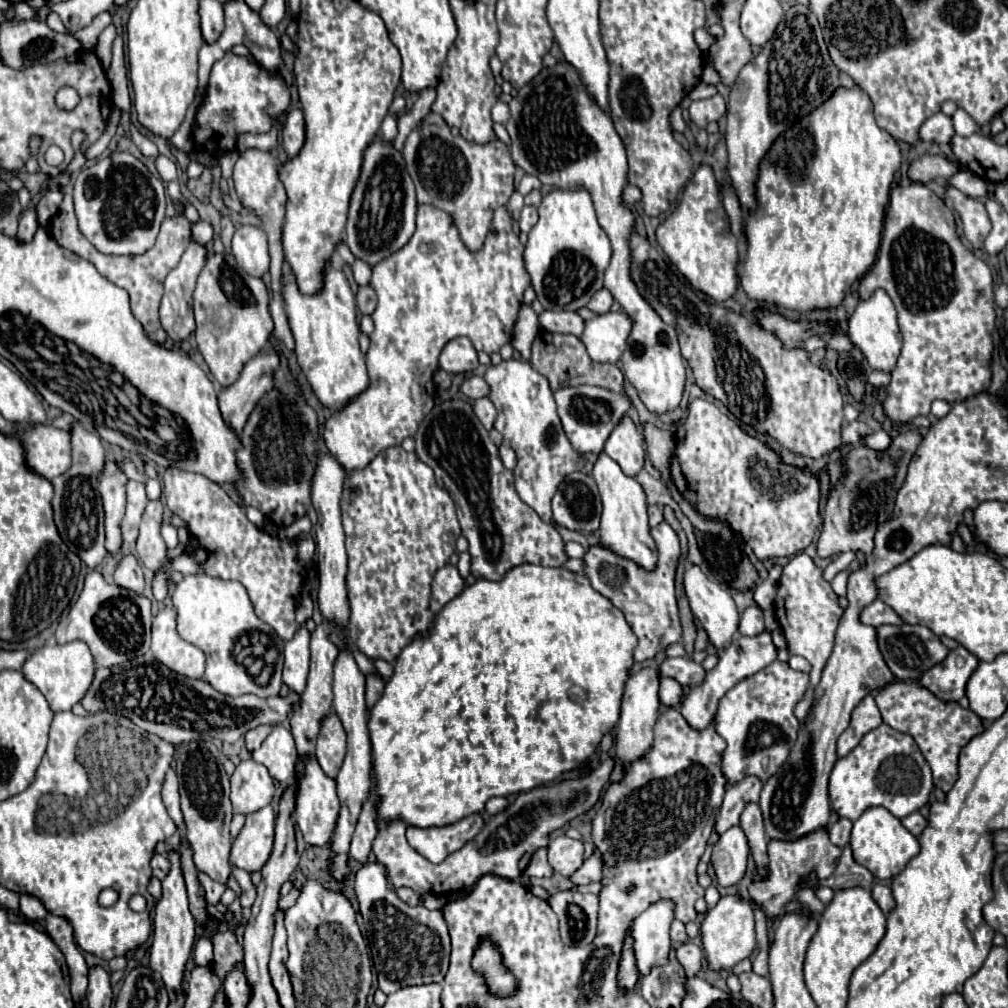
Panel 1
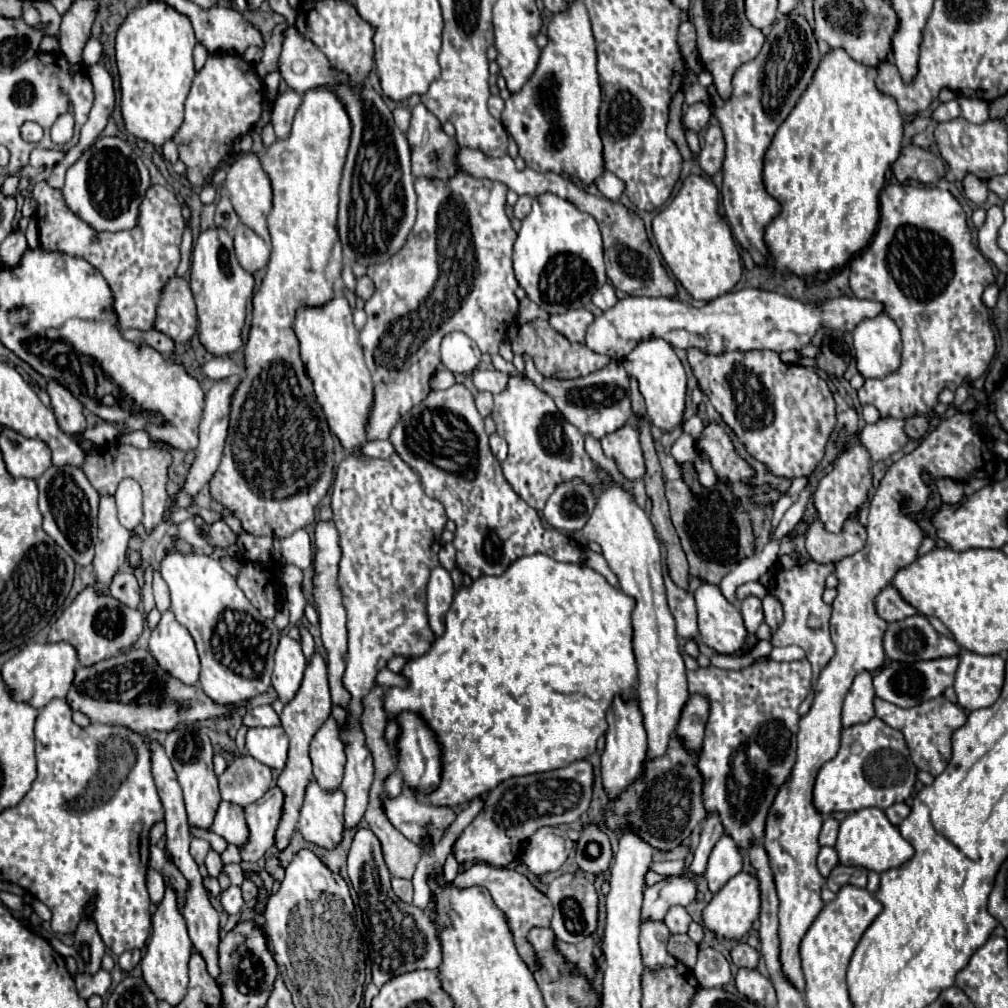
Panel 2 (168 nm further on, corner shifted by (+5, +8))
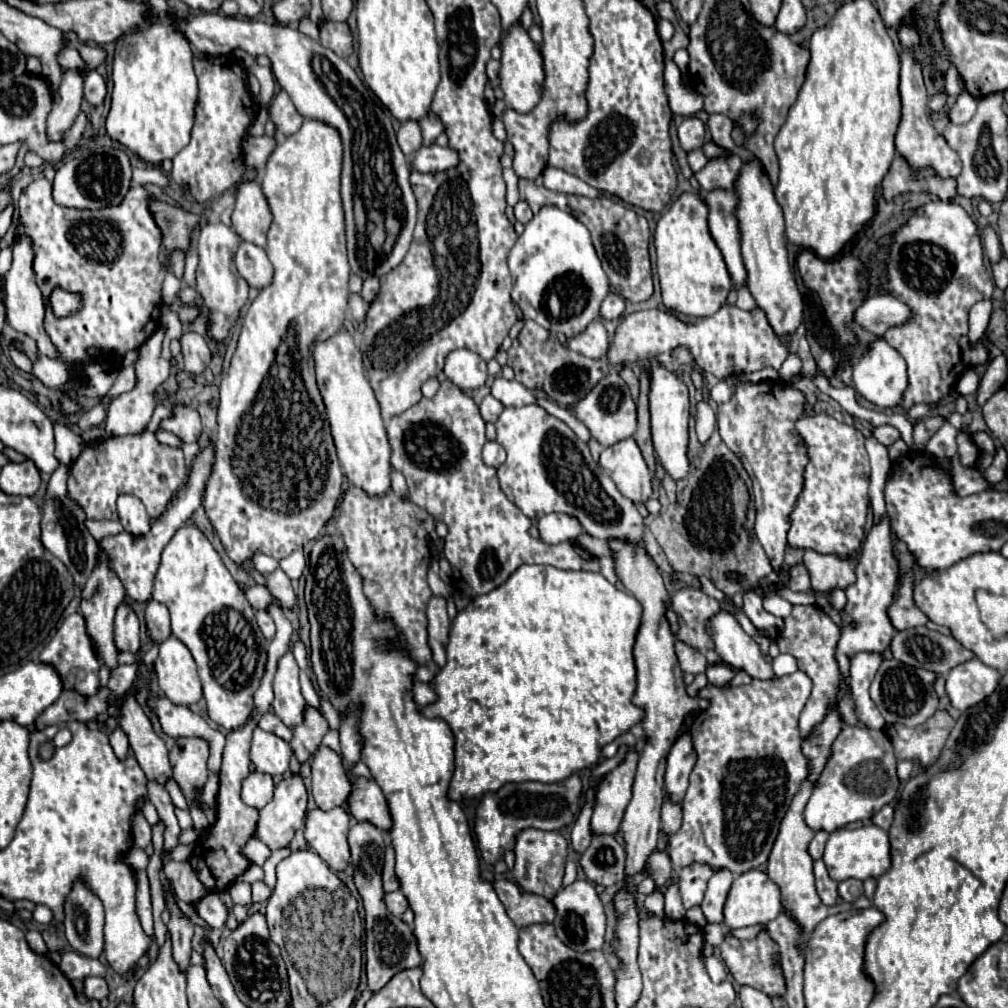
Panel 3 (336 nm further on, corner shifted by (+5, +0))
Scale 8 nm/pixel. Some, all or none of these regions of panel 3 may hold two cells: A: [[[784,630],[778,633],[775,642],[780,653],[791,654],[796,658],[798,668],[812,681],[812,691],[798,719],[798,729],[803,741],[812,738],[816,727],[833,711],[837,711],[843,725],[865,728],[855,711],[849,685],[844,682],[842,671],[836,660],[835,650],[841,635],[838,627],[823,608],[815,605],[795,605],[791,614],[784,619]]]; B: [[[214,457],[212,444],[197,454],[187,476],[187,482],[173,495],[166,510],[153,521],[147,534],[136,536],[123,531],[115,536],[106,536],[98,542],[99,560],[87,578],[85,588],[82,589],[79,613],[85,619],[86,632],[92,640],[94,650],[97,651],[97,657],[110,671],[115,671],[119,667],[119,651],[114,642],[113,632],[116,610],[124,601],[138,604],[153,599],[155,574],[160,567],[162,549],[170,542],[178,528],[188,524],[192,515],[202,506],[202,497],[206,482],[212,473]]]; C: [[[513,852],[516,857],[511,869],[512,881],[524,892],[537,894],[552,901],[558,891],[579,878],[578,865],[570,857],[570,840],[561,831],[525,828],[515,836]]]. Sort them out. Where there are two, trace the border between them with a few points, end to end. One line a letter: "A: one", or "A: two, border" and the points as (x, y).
A: one
B: two, border (100, 554), (102, 553), (105, 556), (107, 566), (123, 585), (128, 600)
C: two, border (570, 857), (564, 864), (563, 886)

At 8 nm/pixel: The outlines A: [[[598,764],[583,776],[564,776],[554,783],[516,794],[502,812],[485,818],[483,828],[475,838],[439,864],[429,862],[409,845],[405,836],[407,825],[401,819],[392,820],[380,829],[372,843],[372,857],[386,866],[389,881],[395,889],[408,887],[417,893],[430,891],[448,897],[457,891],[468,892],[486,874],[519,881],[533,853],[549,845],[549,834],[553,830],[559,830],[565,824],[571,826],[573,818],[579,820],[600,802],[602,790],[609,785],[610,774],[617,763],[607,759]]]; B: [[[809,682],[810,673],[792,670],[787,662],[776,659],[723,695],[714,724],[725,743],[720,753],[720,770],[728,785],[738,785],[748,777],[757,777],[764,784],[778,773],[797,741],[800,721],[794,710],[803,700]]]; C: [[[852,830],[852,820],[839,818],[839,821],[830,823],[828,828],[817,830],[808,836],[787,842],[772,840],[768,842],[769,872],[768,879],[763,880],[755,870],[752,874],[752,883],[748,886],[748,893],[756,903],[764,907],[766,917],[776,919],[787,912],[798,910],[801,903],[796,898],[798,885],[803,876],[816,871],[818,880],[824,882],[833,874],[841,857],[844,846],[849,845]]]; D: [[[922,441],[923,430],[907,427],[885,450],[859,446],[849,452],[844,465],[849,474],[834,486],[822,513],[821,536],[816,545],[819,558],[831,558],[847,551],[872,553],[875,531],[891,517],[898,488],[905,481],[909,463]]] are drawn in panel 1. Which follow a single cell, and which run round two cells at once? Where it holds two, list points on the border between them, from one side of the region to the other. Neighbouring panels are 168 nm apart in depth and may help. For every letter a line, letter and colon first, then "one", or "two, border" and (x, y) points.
A: one
B: one
C: two, border (828, 828), (828, 839), (842, 848)
D: one

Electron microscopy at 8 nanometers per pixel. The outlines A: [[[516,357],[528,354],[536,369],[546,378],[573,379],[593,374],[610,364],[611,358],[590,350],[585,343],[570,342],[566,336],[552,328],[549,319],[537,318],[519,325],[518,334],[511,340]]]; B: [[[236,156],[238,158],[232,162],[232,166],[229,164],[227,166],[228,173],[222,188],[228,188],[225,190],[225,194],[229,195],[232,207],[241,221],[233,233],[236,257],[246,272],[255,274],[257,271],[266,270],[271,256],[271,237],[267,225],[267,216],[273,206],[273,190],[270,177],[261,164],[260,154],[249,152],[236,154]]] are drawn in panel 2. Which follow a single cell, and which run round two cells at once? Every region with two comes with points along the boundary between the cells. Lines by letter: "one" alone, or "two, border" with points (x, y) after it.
A: one
B: two, border (241, 223), (243, 222), (269, 244)

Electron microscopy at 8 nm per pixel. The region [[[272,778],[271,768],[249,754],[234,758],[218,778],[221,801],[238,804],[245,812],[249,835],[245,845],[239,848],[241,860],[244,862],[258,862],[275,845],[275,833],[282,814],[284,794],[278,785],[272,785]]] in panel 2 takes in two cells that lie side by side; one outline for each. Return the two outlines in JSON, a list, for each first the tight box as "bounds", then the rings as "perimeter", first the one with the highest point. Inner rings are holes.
[{"bounds":[218,755,272,806],"perimeter":[[[241,755],[227,764],[226,770],[218,778],[221,801],[249,806],[264,796],[271,788],[272,771],[251,755]]]},{"bounds":[239,785,283,862],"perimeter":[[[271,785],[262,798],[243,808],[249,835],[245,845],[239,848],[242,861],[258,862],[275,845],[283,800],[278,785]]]}]

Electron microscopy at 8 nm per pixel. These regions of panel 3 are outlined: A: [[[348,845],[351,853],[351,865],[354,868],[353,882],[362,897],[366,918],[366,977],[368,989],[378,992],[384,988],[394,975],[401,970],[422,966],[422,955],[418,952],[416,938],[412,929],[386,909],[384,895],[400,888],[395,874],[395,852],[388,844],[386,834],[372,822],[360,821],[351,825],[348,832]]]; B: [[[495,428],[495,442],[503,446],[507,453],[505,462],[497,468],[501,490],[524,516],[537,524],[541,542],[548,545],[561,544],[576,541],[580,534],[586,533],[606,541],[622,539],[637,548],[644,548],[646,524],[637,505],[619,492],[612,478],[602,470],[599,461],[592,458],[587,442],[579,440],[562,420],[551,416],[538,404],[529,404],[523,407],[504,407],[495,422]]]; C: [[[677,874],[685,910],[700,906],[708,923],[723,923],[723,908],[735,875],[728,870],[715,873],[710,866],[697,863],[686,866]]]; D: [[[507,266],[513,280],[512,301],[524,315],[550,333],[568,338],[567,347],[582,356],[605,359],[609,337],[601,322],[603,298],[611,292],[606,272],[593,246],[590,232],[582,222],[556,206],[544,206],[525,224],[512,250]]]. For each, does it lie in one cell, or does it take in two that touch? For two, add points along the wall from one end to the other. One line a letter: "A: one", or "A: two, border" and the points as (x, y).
A: two, border (388, 844), (384, 851), (381, 868), (381, 888), (385, 894)
B: two, border (535, 522), (546, 513), (567, 513), (577, 519), (583, 532)
C: two, border (715, 873), (706, 883), (706, 889), (700, 905)
D: two, border (600, 319), (592, 321), (580, 333), (568, 339)

